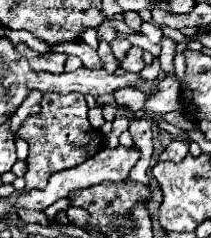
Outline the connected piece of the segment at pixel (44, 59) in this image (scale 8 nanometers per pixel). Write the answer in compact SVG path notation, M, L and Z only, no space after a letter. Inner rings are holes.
M17 44L17 50L29 60L31 68L35 72L39 70L45 70L45 72L63 72L63 64L67 60L67 54L57 54L57 52L45 52L45 54L39 54L35 50L31 50L27 44ZM59 56L63 56L63 60L59 60Z

